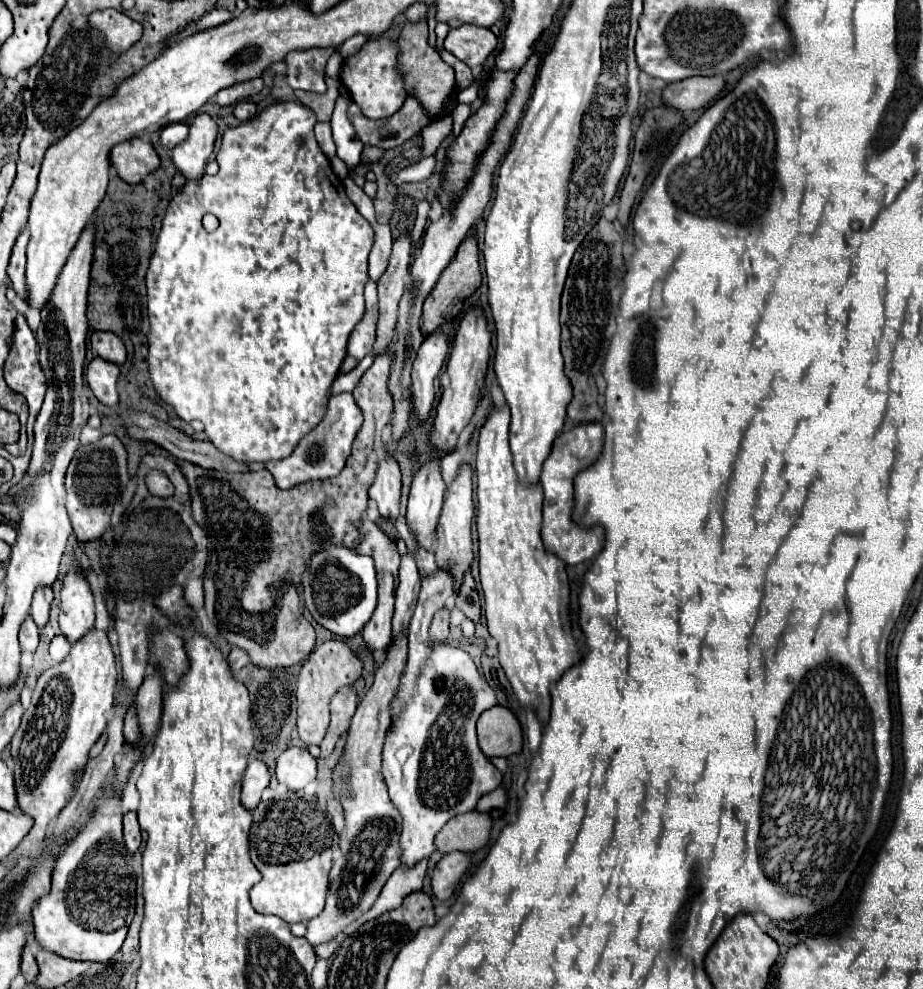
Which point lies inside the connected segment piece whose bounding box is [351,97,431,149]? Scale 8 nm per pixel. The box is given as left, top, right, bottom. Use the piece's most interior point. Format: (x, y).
(409, 121)

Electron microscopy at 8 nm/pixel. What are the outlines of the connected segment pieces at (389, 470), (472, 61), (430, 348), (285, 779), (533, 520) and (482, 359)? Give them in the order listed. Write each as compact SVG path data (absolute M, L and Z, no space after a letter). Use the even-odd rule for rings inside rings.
M385 455L379 463L377 477L369 489L369 497L377 503L379 515L385 519L379 523L379 529L387 533L393 541L399 541L399 535L393 529L393 521L399 519L401 503L401 471L397 461L391 455Z
M461 25L457 29L451 29L445 39L445 49L473 71L481 69L485 59L493 53L495 45L497 37L489 29L471 27L471 25Z
M439 327L425 337L413 361L413 411L417 419L427 419L433 405L433 381L439 375L443 361L449 353L449 335Z
M289 747L279 759L277 759L277 781L285 783L289 791L301 791L309 781L315 779L315 767L317 761L311 757L307 749L301 747Z
M509 407L493 409L479 431L477 443L477 539L479 539L479 581L485 599L485 619L491 637L499 643L499 661L511 681L515 695L523 707L531 707L539 721L549 717L549 687L561 679L561 675L581 659L577 643L571 637L569 623L569 581L565 563L547 553L541 539L541 503L543 489L539 485L521 485L513 467L509 451Z
M479 307L469 309L465 319L459 325L459 331L453 341L451 357L447 363L447 375L449 375L449 387L443 389L441 401L437 405L437 415L433 421L433 429L429 431L429 445L433 451L453 451L457 445L459 433L467 427L471 421L477 403L479 403L479 391L485 381L487 365L489 365L489 347L491 347L491 333L487 329L483 311Z

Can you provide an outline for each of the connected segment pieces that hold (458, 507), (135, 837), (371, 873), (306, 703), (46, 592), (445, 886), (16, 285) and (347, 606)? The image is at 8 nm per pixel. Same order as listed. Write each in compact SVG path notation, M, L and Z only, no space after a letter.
M463 465L457 479L447 491L447 499L443 503L443 511L439 517L437 525L437 547L435 547L435 559L437 567L445 569L451 573L455 581L455 593L459 591L459 583L463 581L465 571L471 569L473 563L473 543L471 543L471 523L475 515L475 505L473 505L473 485L471 485L471 467Z
M129 811L123 815L123 833L125 833L125 845L127 845L129 853L135 853L141 845L141 831L139 831L135 811Z
M407 635L399 637L399 641L387 653L387 659L377 667L375 681L351 719L347 735L347 751L345 751L351 767L349 773L351 797L343 799L345 831L339 837L339 855L333 859L333 867L329 873L327 905L321 915L317 915L307 923L307 927L303 923L291 925L291 933L295 937L307 937L311 945L335 939L337 933L341 933L349 923L353 923L357 917L367 913L375 903L375 899L379 897L385 881L399 867L401 817L387 795L387 785L383 783L381 749L387 725L391 725L391 699L399 691L405 665L407 665Z
M325 641L307 657L307 661L299 673L299 681L297 681L297 689L295 689L297 729L299 729L299 737L307 745L319 745L323 741L327 727L329 727L331 697L339 691L339 687L345 687L345 685L357 681L361 677L361 671L363 671L361 661L343 641Z
M39 587L39 591L35 591L35 599L31 603L31 615L37 623L37 627L45 627L45 623L49 621L51 601L53 601L53 589L51 587Z
M455 851L455 853L443 855L431 873L433 897L437 897L439 901L451 899L469 865L471 865L471 861L465 853Z
M23 227L19 233L19 239L15 241L15 247L11 251L11 263L7 267L7 275L11 279L11 287L17 291L21 299L25 299L25 247L29 241L29 231Z
M327 547L311 557L309 569L303 575L305 605L313 619L335 633L337 637L353 637L363 631L365 623L371 619L377 603L377 575L371 557L357 555L347 547Z

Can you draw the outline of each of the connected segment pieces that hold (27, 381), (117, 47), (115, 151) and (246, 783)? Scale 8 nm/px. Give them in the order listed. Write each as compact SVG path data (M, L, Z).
M21 313L15 319L13 347L5 361L5 381L11 391L15 391L27 399L27 405L29 405L27 435L29 435L29 445L31 445L33 423L35 423L35 417L43 403L43 395L47 391L47 381L39 367L35 335L31 333L31 329Z
M113 9L93 12L89 16L88 23L91 27L97 27L99 31L105 33L105 41L113 57L127 51L141 37L141 25L131 17L127 17L125 13Z
M129 139L115 145L109 153L109 161L117 175L131 185L141 183L151 171L159 167L159 157L153 145L143 139Z
M251 759L243 775L243 791L241 791L241 803L247 809L253 809L259 803L263 789L269 785L269 779L271 775L269 775L267 765L259 759Z

